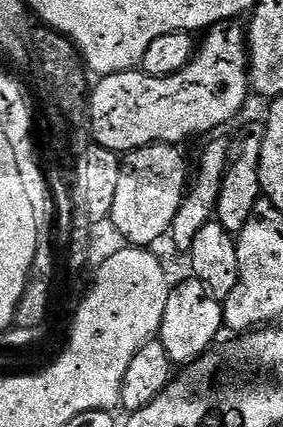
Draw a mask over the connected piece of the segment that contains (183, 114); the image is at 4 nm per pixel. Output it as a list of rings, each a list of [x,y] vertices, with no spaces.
[[[216,26],[202,37],[201,45],[198,47],[197,53],[184,68],[177,73],[169,76],[154,76],[142,70],[132,70],[129,72],[118,72],[112,76],[102,77],[98,81],[99,85],[94,85],[93,91],[89,96],[89,132],[92,132],[94,143],[107,148],[118,154],[126,154],[135,151],[136,148],[144,148],[150,144],[173,144],[182,145],[182,140],[191,140],[194,136],[203,136],[206,132],[215,132],[218,128],[223,128],[243,107],[247,104],[247,88],[249,92],[249,48],[245,43],[245,32],[239,26],[223,27]]]

